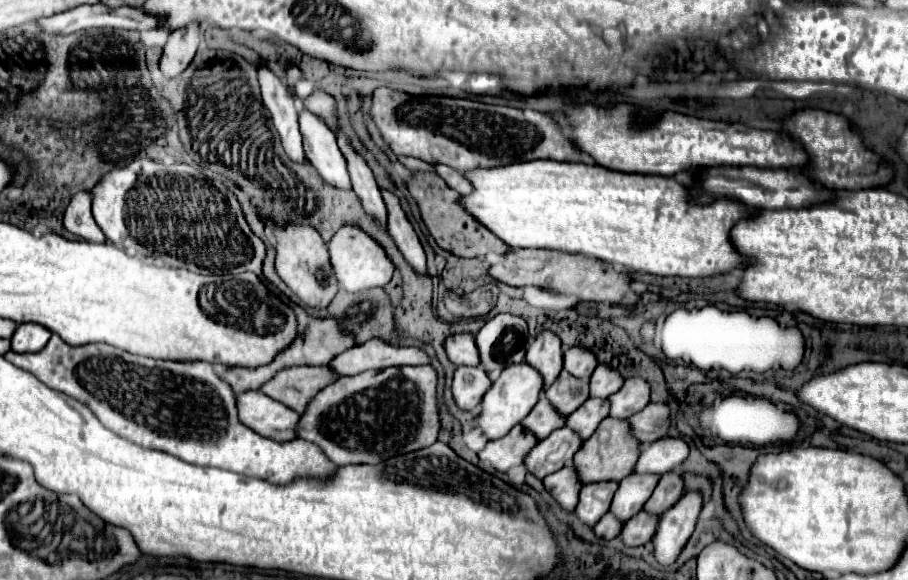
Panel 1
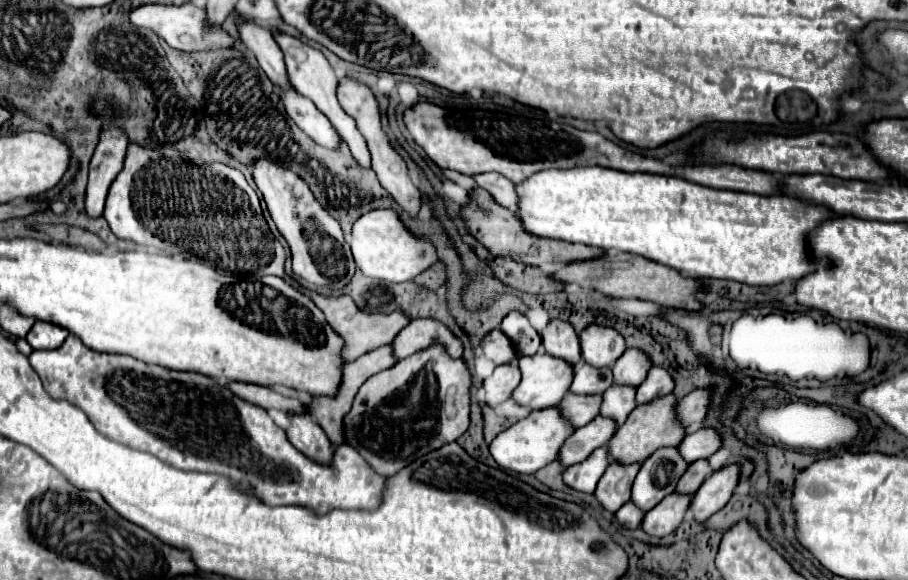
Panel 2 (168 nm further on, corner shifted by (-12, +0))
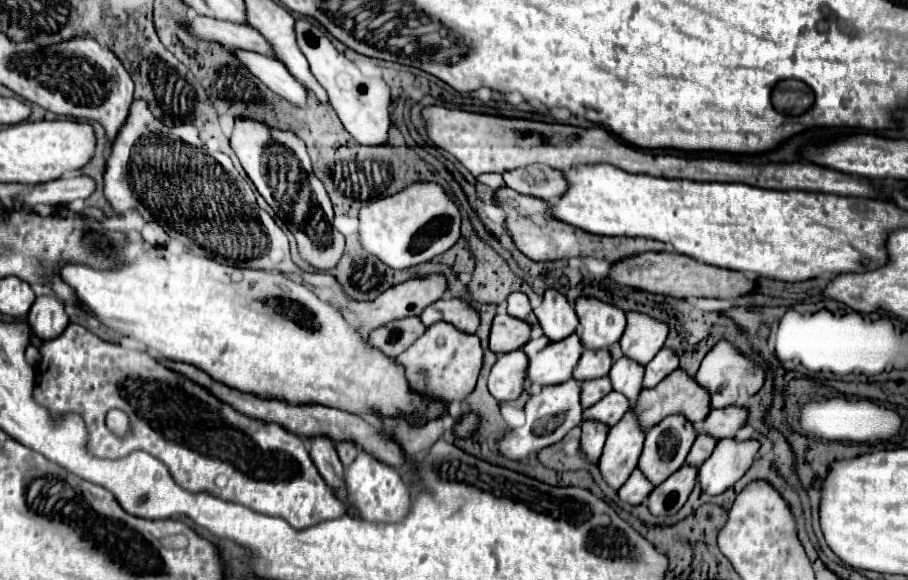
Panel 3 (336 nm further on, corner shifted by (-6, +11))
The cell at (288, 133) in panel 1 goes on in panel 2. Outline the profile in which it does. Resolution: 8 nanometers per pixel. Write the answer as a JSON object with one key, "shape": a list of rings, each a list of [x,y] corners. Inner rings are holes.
{"shape":[[[236,15],[236,27],[240,33],[240,39],[244,45],[256,55],[260,67],[270,77],[274,85],[288,85],[288,75],[284,67],[284,55],[276,41],[272,39],[272,33],[254,21],[244,19],[242,15]]]}

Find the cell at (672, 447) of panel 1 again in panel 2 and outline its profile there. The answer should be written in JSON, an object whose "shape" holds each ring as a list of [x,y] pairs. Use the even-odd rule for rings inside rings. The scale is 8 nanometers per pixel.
{"shape":[[[700,429],[696,433],[690,433],[682,439],[678,445],[682,457],[688,463],[694,463],[698,459],[708,459],[722,447],[722,437],[716,429]]]}

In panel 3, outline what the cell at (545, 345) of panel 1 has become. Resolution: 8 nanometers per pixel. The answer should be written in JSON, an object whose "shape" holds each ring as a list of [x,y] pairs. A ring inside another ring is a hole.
{"shape":[[[546,290],[544,302],[538,310],[534,310],[534,314],[540,322],[540,328],[552,342],[568,338],[578,328],[574,306],[570,306],[568,300],[556,290]]]}

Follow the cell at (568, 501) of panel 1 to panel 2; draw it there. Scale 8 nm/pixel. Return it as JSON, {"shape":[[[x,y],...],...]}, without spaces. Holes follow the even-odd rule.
{"shape":[[[600,447],[594,449],[580,465],[572,465],[564,471],[564,483],[570,485],[576,491],[584,491],[584,493],[594,493],[596,483],[600,481],[600,477],[604,475],[606,467],[610,463],[610,455],[608,455],[608,447]]]}

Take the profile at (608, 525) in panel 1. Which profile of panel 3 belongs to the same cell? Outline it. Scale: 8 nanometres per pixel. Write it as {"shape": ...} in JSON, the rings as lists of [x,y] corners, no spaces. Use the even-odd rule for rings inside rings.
{"shape":[[[634,470],[630,474],[630,478],[626,480],[626,484],[618,490],[618,496],[622,502],[636,506],[636,504],[642,504],[650,492],[652,492],[650,482],[646,482],[646,478],[640,474],[640,470]]]}

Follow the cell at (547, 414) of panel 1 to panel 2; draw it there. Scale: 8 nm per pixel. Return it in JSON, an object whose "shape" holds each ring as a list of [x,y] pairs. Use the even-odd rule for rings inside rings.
{"shape":[[[566,395],[558,407],[562,409],[562,413],[570,419],[574,427],[584,427],[600,413],[600,401],[602,401],[602,395],[600,397]]]}

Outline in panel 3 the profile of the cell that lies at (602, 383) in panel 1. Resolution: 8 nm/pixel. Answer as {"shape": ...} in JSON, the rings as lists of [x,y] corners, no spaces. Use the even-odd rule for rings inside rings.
{"shape":[[[628,312],[626,318],[628,318],[628,324],[620,338],[620,348],[626,358],[644,366],[664,346],[664,340],[668,334],[666,324],[638,312]]]}

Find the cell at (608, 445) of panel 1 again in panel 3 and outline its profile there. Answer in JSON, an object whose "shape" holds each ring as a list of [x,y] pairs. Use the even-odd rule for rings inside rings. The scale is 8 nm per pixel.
{"shape":[[[676,368],[658,386],[648,388],[648,390],[646,388],[640,390],[640,396],[638,396],[632,412],[636,414],[638,426],[646,432],[652,426],[660,424],[666,416],[672,416],[672,414],[682,414],[688,422],[692,422],[696,426],[702,422],[702,418],[706,418],[706,412],[710,412],[710,406],[708,406],[708,394],[694,382],[694,378],[684,374],[684,370]]]}

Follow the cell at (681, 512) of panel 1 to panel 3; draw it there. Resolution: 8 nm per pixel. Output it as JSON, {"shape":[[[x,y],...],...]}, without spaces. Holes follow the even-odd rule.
{"shape":[[[718,440],[712,456],[698,470],[702,492],[716,496],[728,490],[752,466],[760,444],[756,440]]]}

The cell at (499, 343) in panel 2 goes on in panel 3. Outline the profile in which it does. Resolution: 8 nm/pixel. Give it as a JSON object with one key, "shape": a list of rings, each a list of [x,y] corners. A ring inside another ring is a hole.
{"shape":[[[500,312],[494,316],[490,330],[490,350],[496,354],[522,348],[530,340],[530,326],[518,318]]]}

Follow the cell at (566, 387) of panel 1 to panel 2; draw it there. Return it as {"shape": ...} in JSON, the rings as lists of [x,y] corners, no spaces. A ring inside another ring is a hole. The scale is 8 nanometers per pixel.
{"shape":[[[578,363],[570,391],[582,393],[582,395],[594,395],[594,393],[604,393],[612,383],[614,383],[614,377],[610,367],[596,369],[588,363]]]}

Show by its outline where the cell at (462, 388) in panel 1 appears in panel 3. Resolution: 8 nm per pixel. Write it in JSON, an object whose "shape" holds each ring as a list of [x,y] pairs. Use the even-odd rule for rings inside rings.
{"shape":[[[522,350],[498,354],[498,360],[488,376],[490,394],[498,402],[516,400],[524,390],[524,374],[526,374],[526,354]]]}

